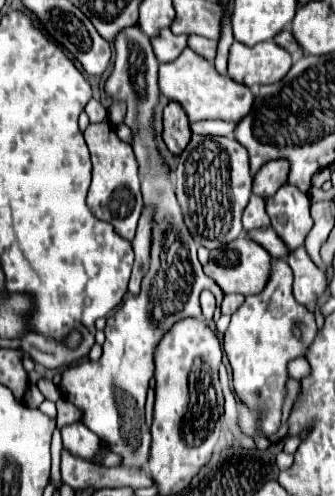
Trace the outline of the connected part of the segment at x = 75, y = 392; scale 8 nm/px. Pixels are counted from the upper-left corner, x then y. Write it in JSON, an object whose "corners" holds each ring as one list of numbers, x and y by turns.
{"corners":[[139,26,125,28,115,40,115,66,105,80,105,92,113,102,127,106,125,124,131,128,131,148,139,164,143,204,153,204,153,248,151,268,143,276,141,292,127,296,105,326,103,354,97,362,83,360,63,372,61,388,65,398,81,410,81,422,99,438,111,444,111,450,123,456,125,466,141,468,149,458,151,434,145,424,145,396,153,378,153,350,163,334,181,318,201,316,199,292,209,286,209,278,197,260,197,244,189,234,179,202,175,198,173,178,161,168,161,152,157,152,157,136,153,136,153,112,159,100,157,68,149,36]]}

